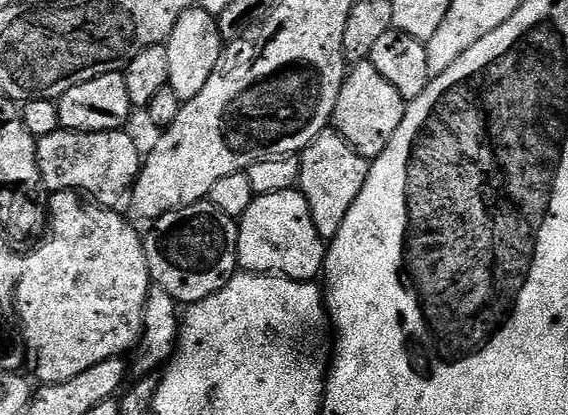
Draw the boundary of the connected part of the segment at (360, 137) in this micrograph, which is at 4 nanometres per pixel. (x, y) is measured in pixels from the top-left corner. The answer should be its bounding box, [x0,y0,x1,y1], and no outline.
[331,61,406,159]

